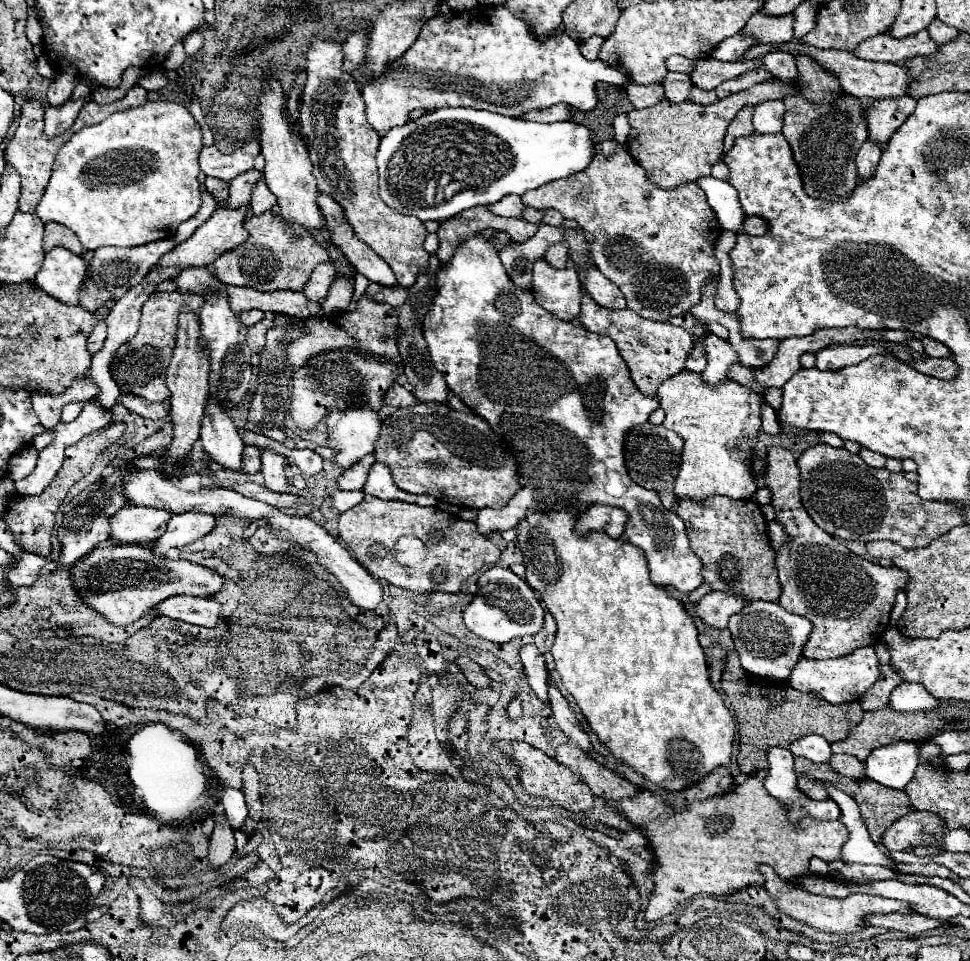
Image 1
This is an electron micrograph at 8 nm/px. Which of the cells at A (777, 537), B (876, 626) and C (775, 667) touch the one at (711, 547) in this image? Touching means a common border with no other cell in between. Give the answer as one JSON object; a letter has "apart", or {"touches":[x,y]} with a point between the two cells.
{"A":{"touches":[768,537]},"B":{"touches":[777,575]},"C":{"touches":[762,599]}}

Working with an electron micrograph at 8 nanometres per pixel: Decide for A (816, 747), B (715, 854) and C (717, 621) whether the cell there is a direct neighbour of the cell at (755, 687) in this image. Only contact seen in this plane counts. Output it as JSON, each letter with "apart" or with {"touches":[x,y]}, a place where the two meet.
{"A":{"touches":[809,735]},"B":{"touches":[757,770]},"C":"apart"}

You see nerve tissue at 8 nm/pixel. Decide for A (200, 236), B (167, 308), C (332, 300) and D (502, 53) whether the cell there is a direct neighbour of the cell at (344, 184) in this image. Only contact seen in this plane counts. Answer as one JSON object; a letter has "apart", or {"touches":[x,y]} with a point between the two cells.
{"A":"apart","B":"apart","C":"apart","D":{"touches":[366,116]}}

